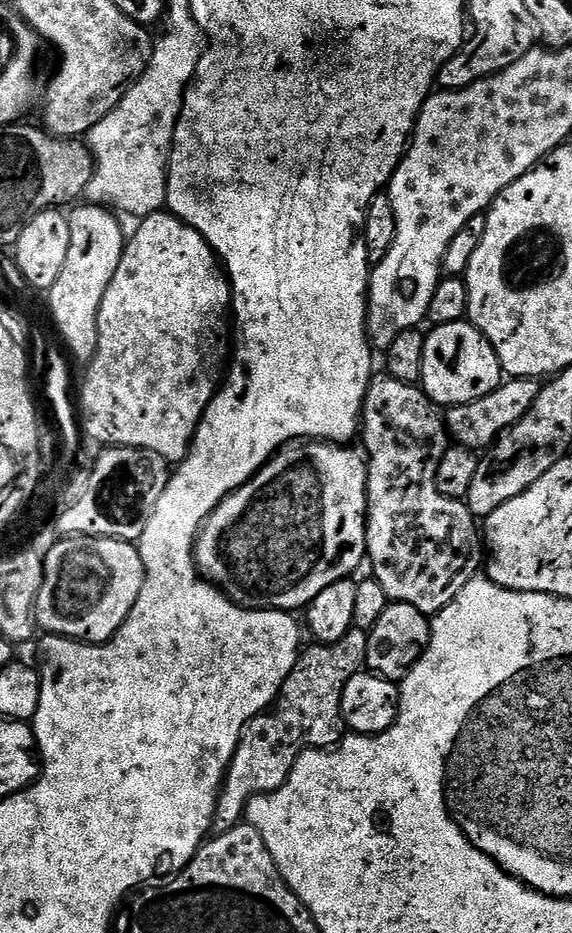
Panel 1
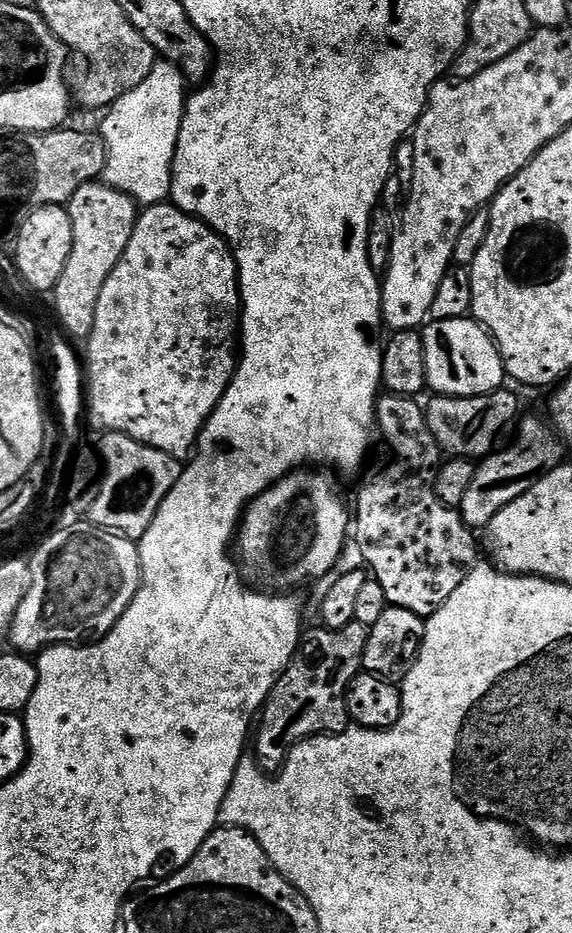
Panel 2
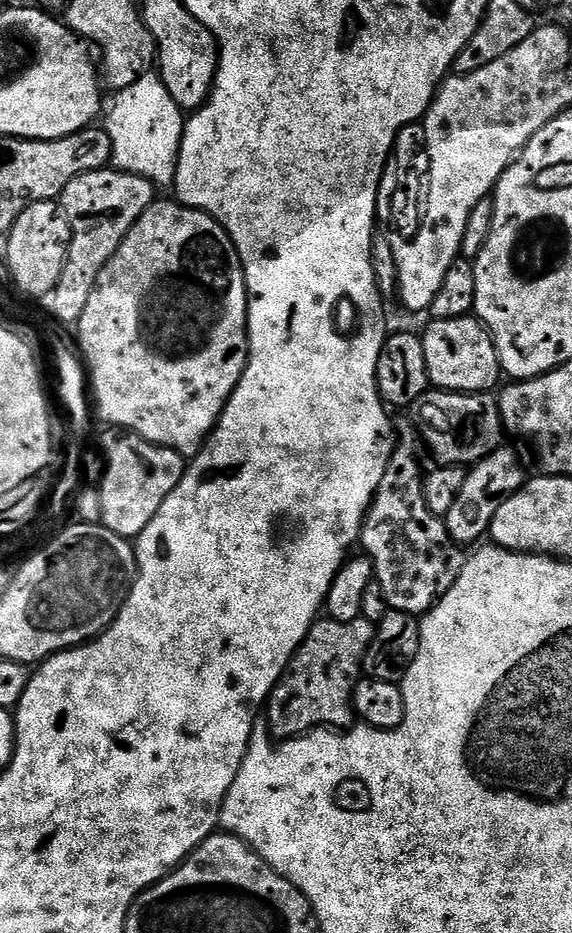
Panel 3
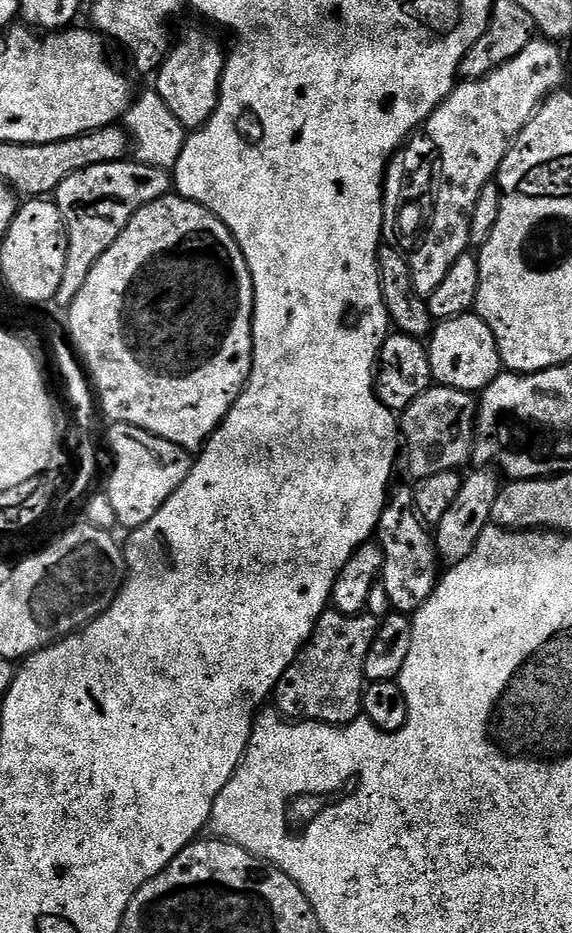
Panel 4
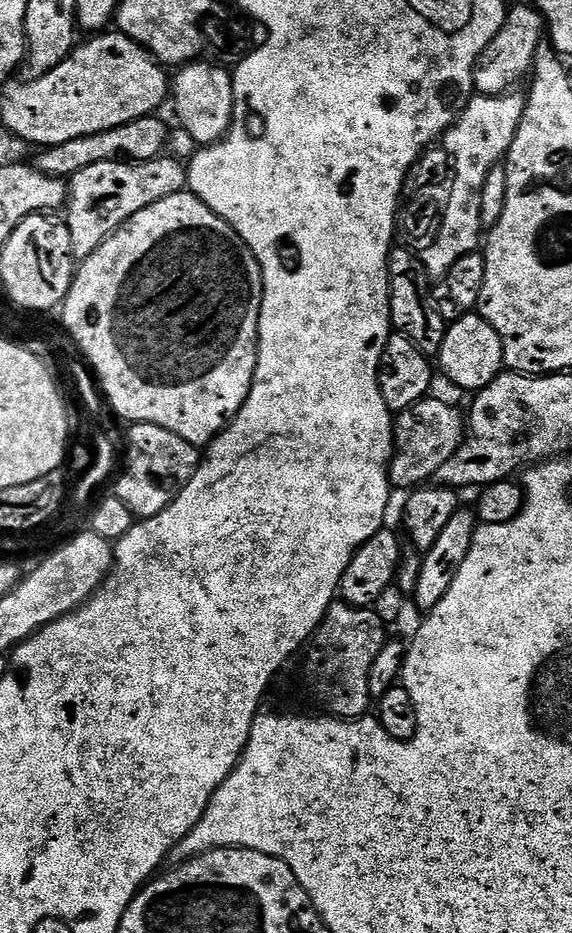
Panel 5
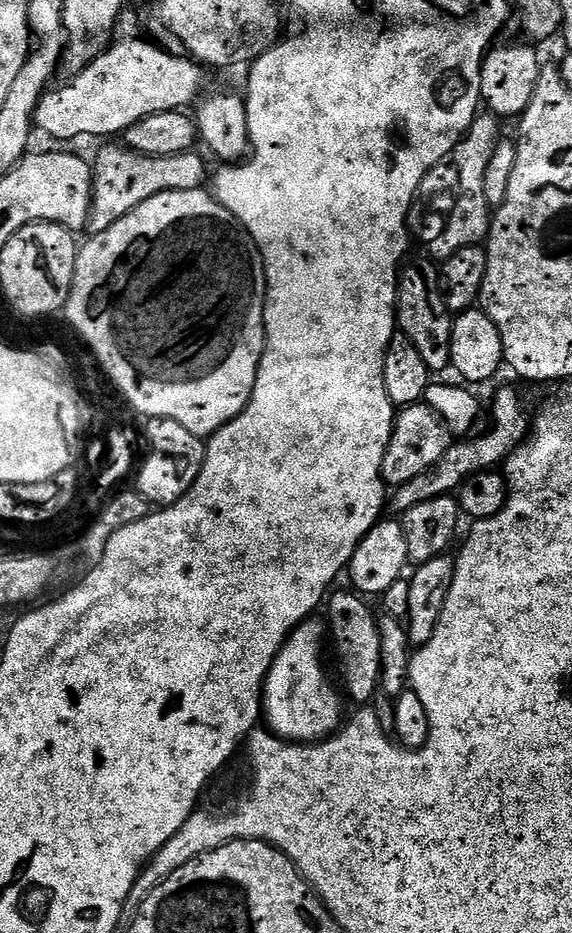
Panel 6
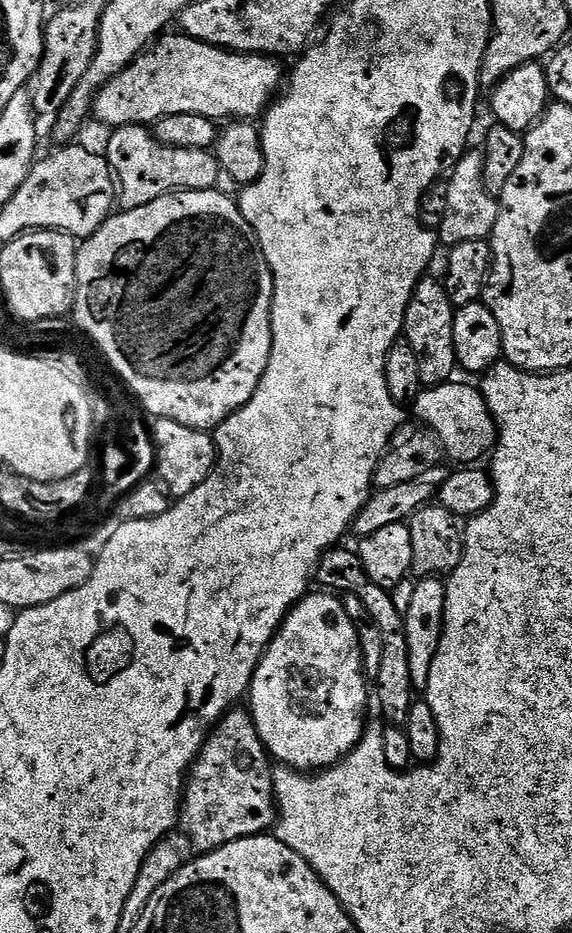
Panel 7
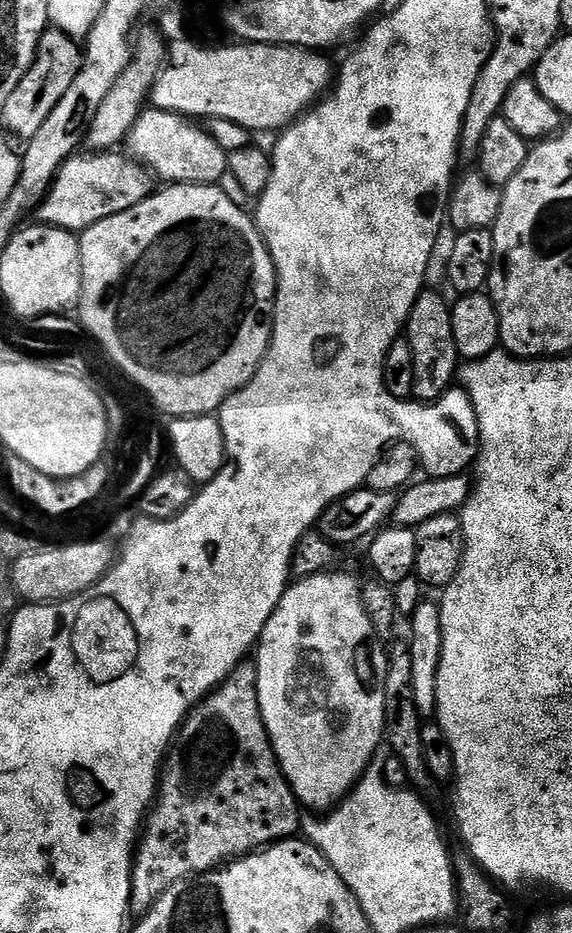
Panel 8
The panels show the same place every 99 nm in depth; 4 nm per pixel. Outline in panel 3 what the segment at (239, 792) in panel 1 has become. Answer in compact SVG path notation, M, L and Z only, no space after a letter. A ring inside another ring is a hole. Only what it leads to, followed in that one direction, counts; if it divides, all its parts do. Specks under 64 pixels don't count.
M331 618L317 619L293 654L292 661L288 663L282 678L268 695L266 723L273 741L291 740L293 736L303 736L305 732L313 730L348 730L353 727L352 691L356 681L361 679L366 650L375 633L376 625L363 618L354 622L338 622Z

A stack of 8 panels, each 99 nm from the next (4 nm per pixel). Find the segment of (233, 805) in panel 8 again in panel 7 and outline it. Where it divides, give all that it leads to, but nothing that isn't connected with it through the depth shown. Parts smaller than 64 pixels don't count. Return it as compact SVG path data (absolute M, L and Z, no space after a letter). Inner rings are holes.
M237 706L219 720L188 769L178 828L200 854L247 836L267 833L278 819L272 781L274 764L252 723L251 711L242 709Z

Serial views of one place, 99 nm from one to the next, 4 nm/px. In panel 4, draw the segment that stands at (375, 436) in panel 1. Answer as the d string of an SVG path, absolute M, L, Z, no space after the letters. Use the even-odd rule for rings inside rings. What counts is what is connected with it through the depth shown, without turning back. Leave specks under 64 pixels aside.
M400 488L391 493L384 505L382 518L374 533L384 559L382 583L386 594L390 594L393 609L405 614L415 614L430 598L442 572L442 561L436 554L436 542L429 525L421 520L412 502L413 489Z

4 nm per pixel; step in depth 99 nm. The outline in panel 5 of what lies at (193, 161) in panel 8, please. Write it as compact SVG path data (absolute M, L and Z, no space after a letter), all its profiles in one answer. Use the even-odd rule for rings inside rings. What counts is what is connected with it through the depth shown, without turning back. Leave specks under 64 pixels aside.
M161 154L154 160L111 160L110 162L94 162L94 166L86 166L78 174L70 178L67 185L66 223L70 230L72 255L77 261L85 260L107 236L111 236L127 222L138 210L146 210L154 202L162 198L170 198L170 194L185 191L188 183L188 169L179 159L168 154Z

